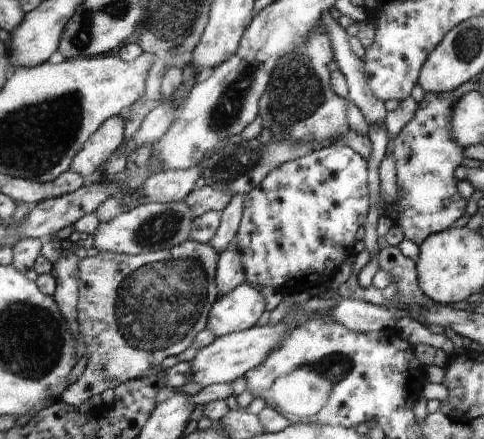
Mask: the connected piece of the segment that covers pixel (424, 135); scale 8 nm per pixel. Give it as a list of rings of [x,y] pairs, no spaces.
[[[425,92],[418,102],[413,119],[394,140],[397,197],[396,223],[401,225],[404,237],[422,245],[429,236],[451,227],[467,207],[467,199],[459,197],[455,169],[463,161],[463,148],[452,134],[452,115],[456,107],[451,93]]]

